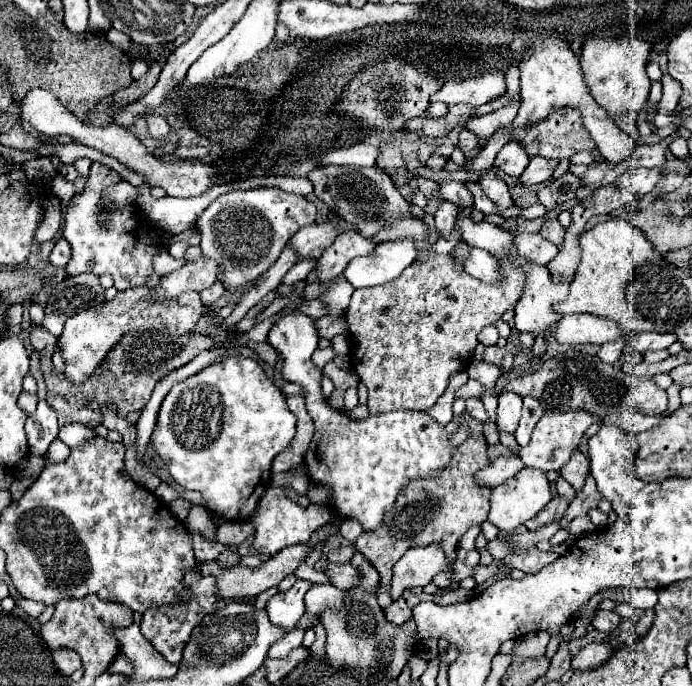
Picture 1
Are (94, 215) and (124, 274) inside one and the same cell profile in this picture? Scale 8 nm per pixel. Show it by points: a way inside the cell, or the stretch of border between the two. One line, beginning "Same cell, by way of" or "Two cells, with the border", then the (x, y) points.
Same cell, by way of (98, 240), (108, 243)

